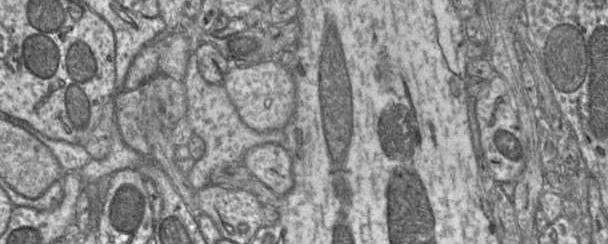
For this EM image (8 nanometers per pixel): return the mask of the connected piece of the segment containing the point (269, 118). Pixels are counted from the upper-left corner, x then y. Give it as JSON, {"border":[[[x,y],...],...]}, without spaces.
{"border":[[[265,59],[247,67],[230,66],[222,85],[242,121],[258,132],[284,129],[296,107],[296,88],[291,71],[277,59]]]}

